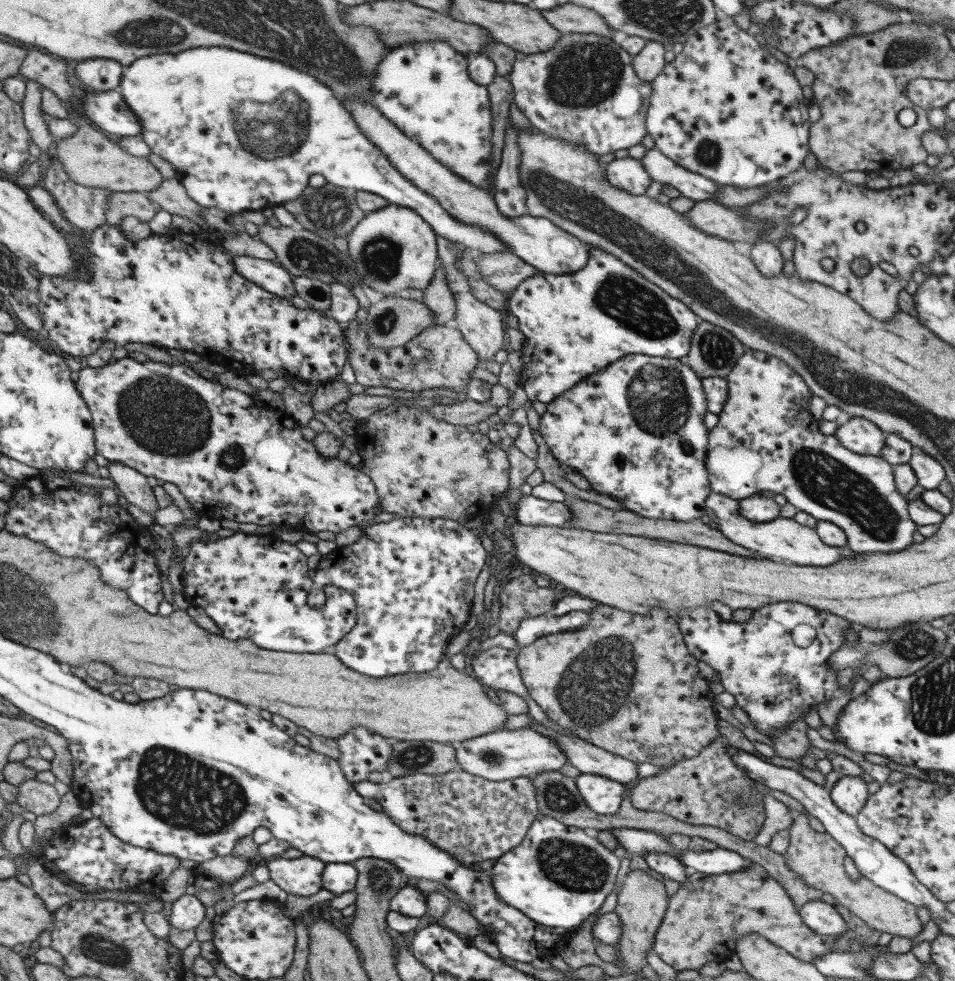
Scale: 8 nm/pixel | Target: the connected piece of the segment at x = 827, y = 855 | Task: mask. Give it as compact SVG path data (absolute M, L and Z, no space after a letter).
M805 813L794 815L793 824L788 829L790 842L783 857L790 870L798 874L810 888L817 888L826 896L833 895L836 905L848 908L852 915L881 933L913 940L922 931L924 925L918 919L916 905L876 886L864 876L857 881L848 877L843 863L846 849L828 831L822 833L812 829Z

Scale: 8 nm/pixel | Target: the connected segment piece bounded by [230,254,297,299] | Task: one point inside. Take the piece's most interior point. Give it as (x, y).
(274, 278)

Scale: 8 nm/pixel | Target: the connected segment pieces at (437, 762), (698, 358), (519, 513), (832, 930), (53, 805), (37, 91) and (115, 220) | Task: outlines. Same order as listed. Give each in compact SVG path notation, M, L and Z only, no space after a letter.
M402 740L391 747L386 774L392 779L420 773L440 775L459 768L452 744L432 740Z
M700 320L685 361L701 379L711 376L726 379L744 353L744 345L731 332Z
M524 495L517 502L514 521L528 526L564 527L570 524L571 512L563 502L550 502L532 495Z
M809 900L798 907L803 923L820 935L839 936L849 930L844 918L832 904L820 900Z
M34 778L25 780L17 787L19 791L16 803L36 816L50 814L61 804L61 797L52 784Z
M26 80L26 94L23 101L22 116L24 124L33 138L33 143L39 146L41 153L48 150L56 140L50 134L46 121L42 118L41 109L42 88L34 80Z
M116 192L111 194L109 205L107 206L106 223L112 226L120 225L125 216L135 216L138 220L149 223L156 216L155 203L153 203L145 193L140 192Z

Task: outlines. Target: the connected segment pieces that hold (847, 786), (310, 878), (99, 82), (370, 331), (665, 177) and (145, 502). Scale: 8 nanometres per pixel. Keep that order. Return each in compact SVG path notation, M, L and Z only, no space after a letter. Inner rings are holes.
M840 776L837 783L829 791L832 803L842 812L855 816L864 808L870 793L866 781L858 776Z
M302 855L294 860L280 856L268 864L270 880L273 880L287 894L312 896L323 889L322 875L325 869L322 860Z
M92 58L77 62L71 68L82 84L95 91L118 90L125 67L114 60Z
M406 294L384 297L376 303L372 303L366 318L367 335L369 343L376 348L394 348L405 345L424 329L434 325L434 311L423 302L410 299Z
M656 148L648 149L639 161L648 170L652 181L672 186L686 198L694 201L713 200L713 196L718 194L716 182L689 172Z
M109 461L104 473L115 482L129 503L155 516L159 506L153 488L146 481L147 476L135 468L116 461Z

